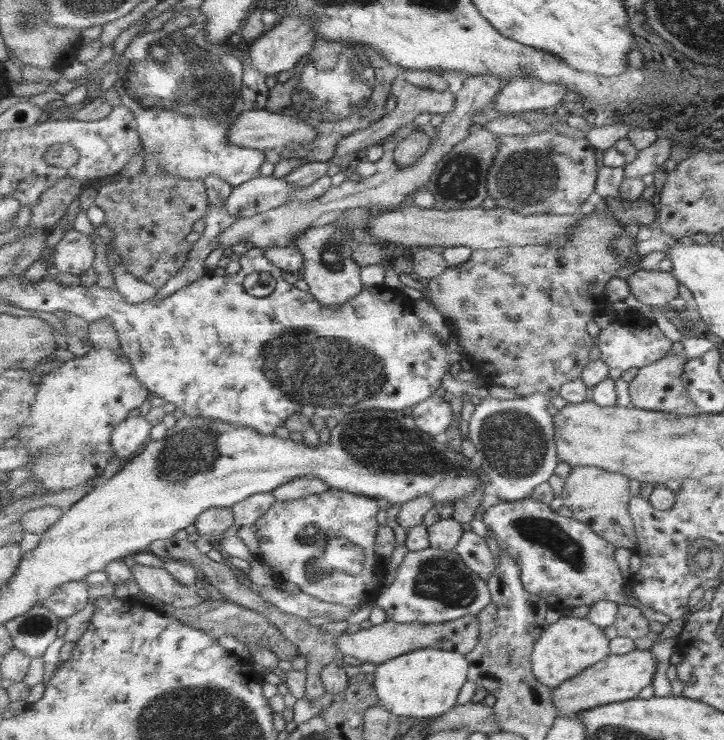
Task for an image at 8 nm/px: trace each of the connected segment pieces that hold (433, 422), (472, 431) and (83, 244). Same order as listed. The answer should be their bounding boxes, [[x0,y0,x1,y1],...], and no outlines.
[[412,397,454,437],[465,393,559,501],[53,230,97,277]]

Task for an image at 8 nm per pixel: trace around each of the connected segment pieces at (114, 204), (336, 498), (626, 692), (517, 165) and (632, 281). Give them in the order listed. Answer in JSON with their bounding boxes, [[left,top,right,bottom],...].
[[95,174,210,287],[254,488,385,607],[553,649,657,716],[487,131,599,215],[627,269,678,307]]

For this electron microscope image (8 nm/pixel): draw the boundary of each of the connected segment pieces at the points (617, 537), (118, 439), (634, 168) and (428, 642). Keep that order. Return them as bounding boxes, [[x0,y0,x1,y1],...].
[[559,466,638,550],[111,415,151,458],[624,137,671,178],[337,615,481,666]]

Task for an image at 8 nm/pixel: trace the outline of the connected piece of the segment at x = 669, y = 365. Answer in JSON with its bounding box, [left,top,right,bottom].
[629,352,699,416]

